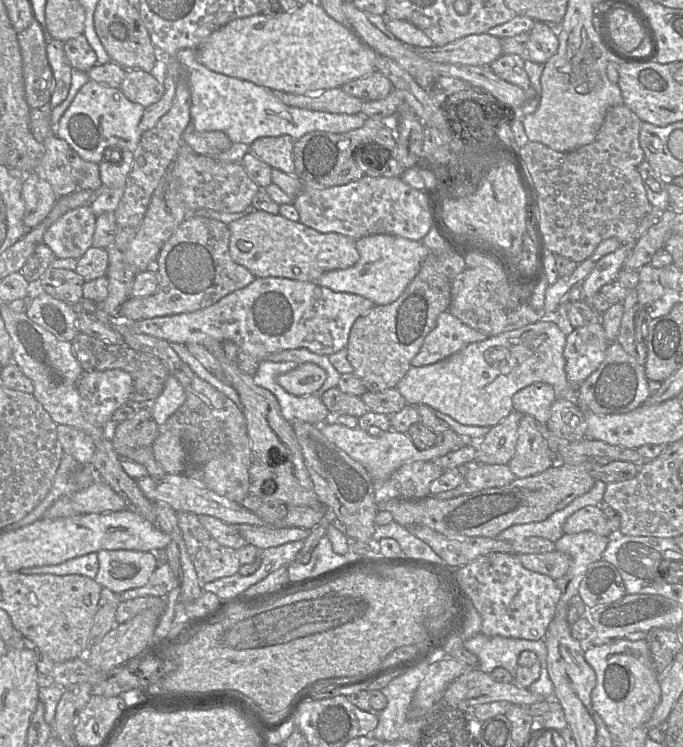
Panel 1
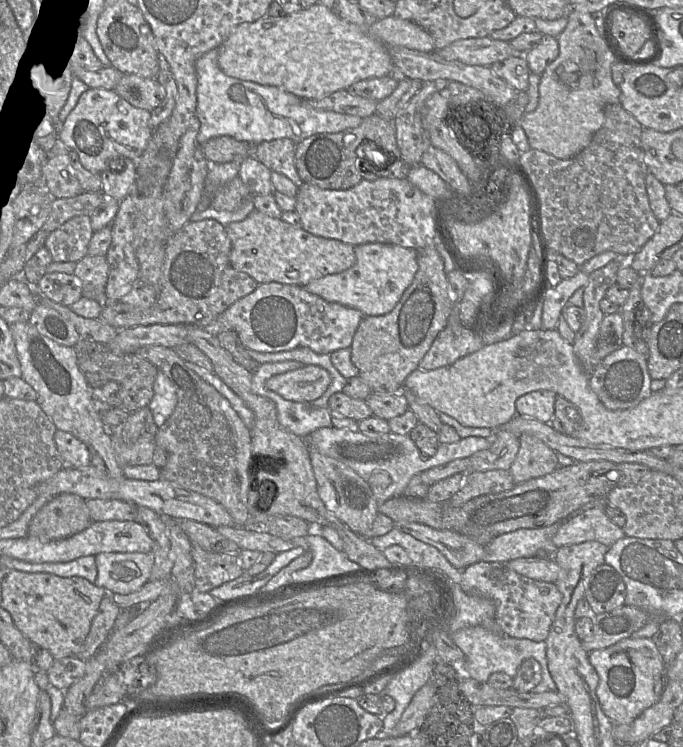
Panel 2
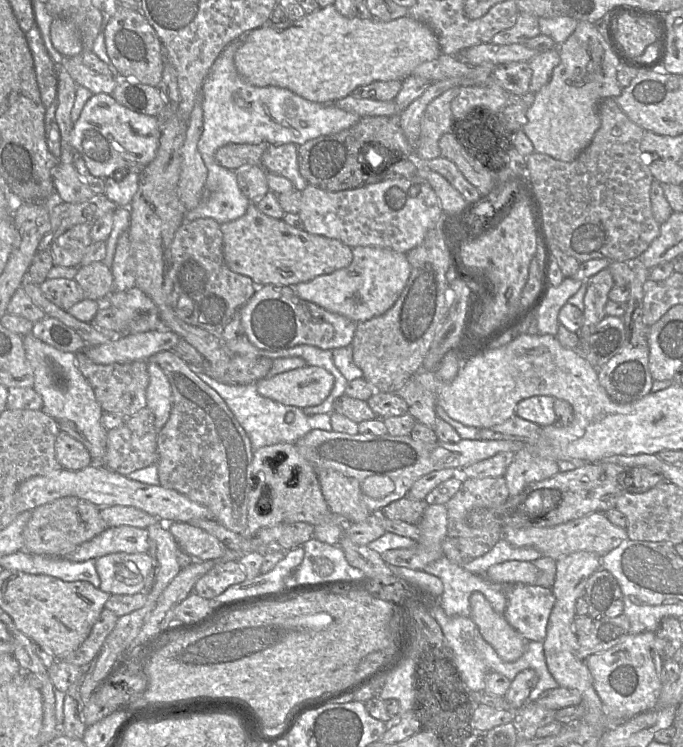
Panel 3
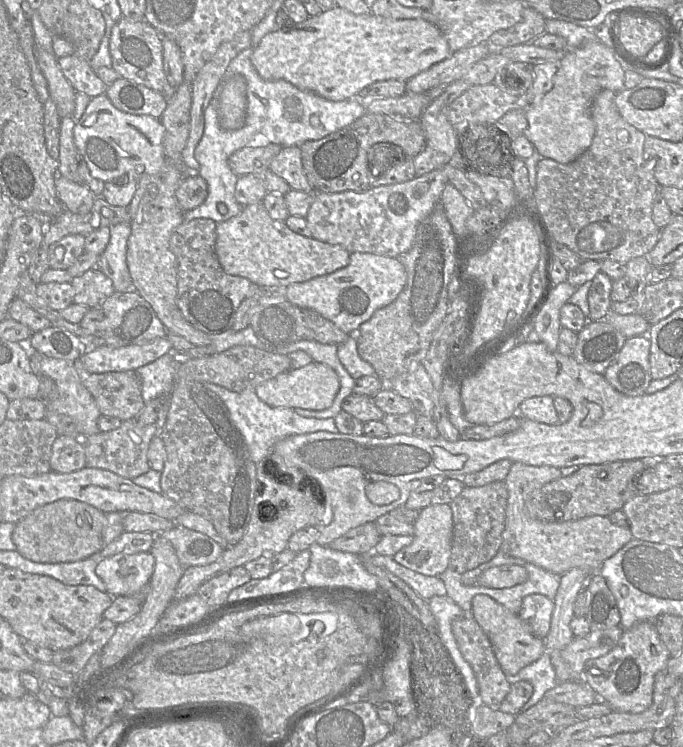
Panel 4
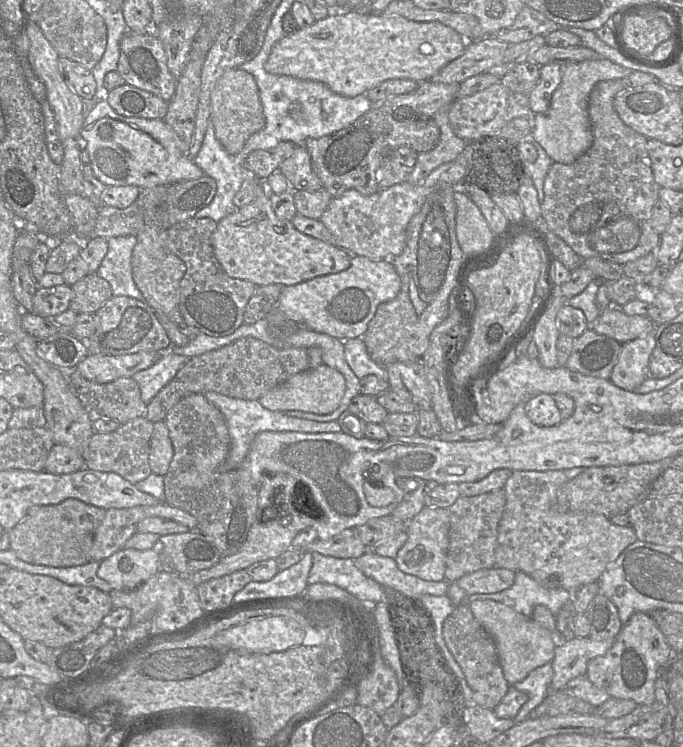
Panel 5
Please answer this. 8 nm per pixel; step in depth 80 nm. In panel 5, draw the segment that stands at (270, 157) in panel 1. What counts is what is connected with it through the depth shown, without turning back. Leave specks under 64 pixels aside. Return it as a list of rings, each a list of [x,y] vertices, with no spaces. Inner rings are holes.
[[[303,144],[296,146],[293,154],[281,163],[278,171],[290,182],[292,191],[323,188],[320,178],[313,170],[310,154]]]

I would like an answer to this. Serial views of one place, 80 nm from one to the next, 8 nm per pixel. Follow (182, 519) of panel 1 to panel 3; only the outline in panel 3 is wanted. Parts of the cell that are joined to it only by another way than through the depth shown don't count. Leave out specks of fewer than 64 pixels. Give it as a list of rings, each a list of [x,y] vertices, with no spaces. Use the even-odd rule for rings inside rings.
[[[238,561],[217,562],[196,582],[194,592],[204,599],[214,601],[228,587],[246,579],[246,574]]]

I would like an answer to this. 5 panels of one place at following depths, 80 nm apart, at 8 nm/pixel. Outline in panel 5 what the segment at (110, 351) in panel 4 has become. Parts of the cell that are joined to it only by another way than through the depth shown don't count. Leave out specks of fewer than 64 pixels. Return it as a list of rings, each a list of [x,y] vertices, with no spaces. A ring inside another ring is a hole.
[[[139,351],[122,356],[88,354],[73,369],[96,383],[108,383],[121,377],[132,377],[152,366],[161,357],[160,352]]]

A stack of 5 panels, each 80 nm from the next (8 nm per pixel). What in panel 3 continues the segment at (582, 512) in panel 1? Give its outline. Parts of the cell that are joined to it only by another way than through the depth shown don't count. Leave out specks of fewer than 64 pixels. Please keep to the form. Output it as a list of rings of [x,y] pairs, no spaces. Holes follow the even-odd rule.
[[[592,512],[583,517],[553,527],[503,527],[503,538],[514,547],[537,550],[555,561],[578,551],[594,552],[599,556],[610,552],[628,539],[625,528],[612,524],[603,512]]]

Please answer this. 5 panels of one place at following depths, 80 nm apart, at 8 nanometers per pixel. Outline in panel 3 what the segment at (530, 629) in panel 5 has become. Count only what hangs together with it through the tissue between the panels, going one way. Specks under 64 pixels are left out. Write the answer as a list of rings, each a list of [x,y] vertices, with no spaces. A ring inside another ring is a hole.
[[[472,593],[470,607],[472,620],[501,659],[514,662],[523,655],[528,640],[518,633],[503,615],[494,611],[482,593]]]

